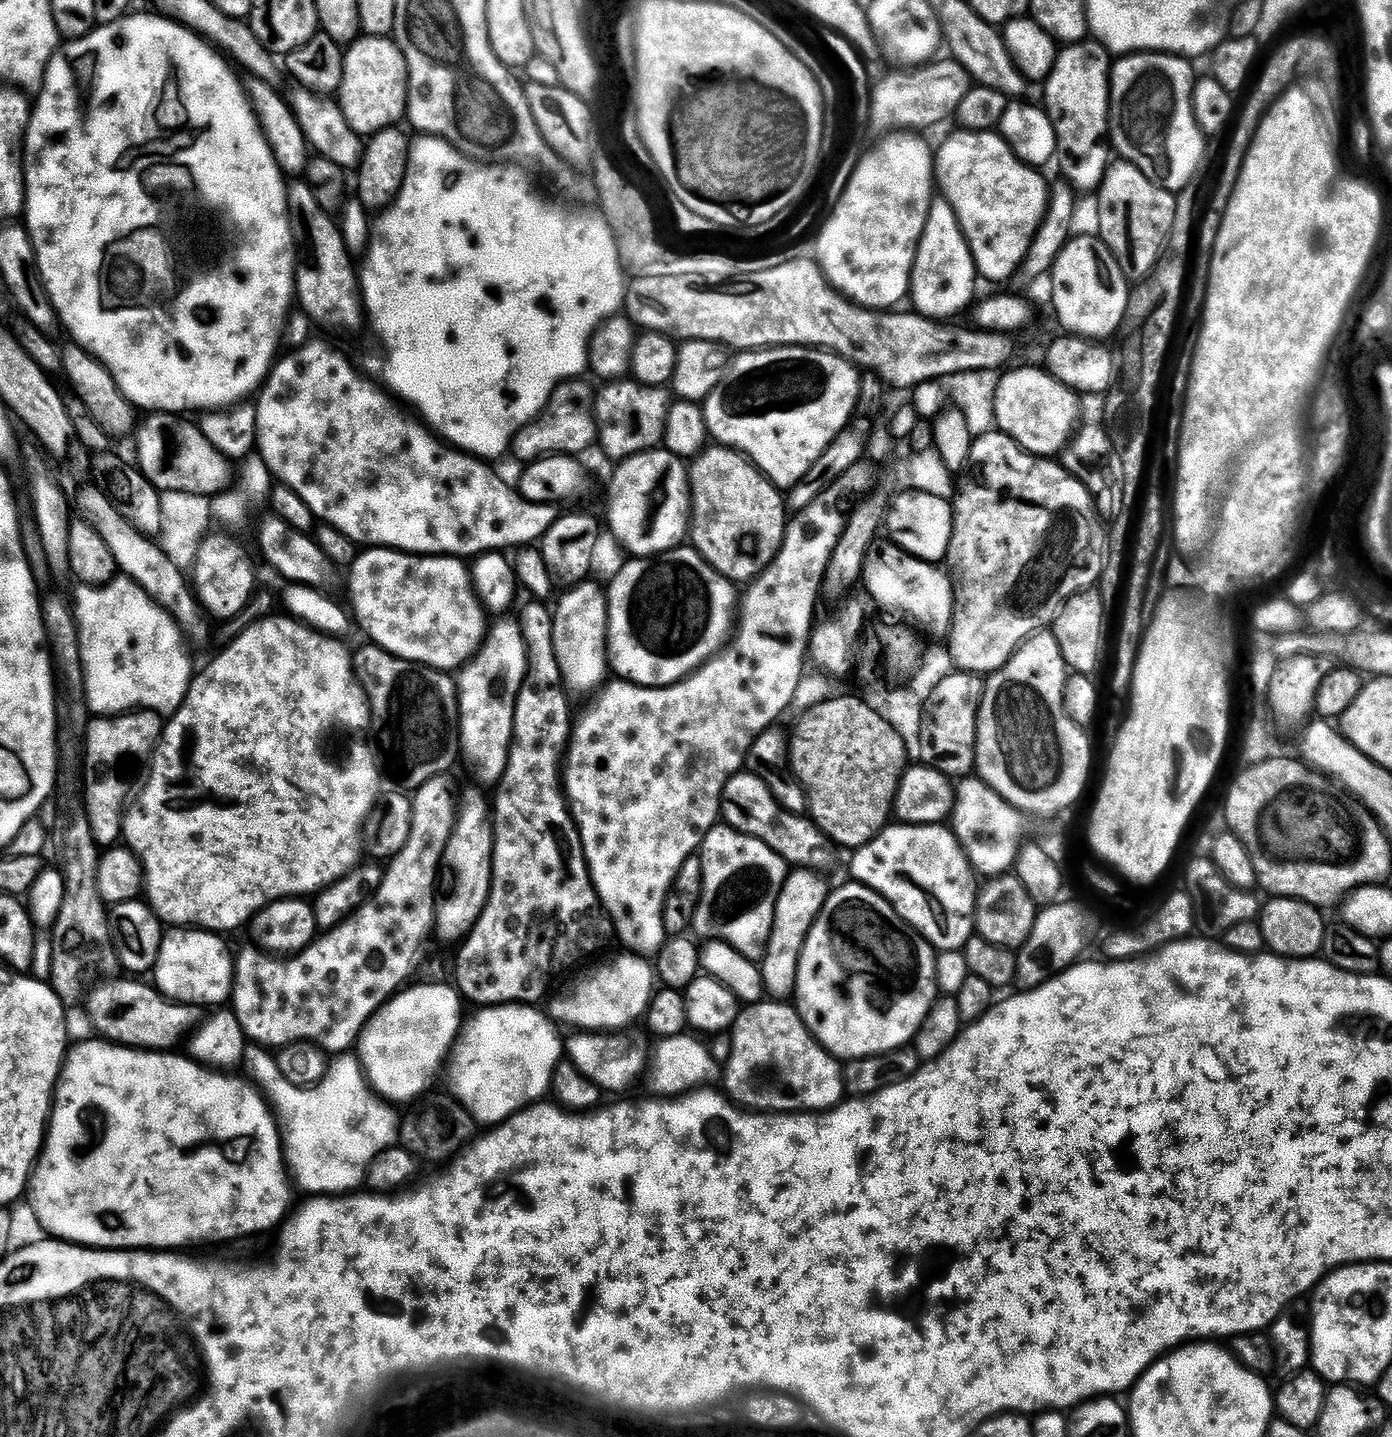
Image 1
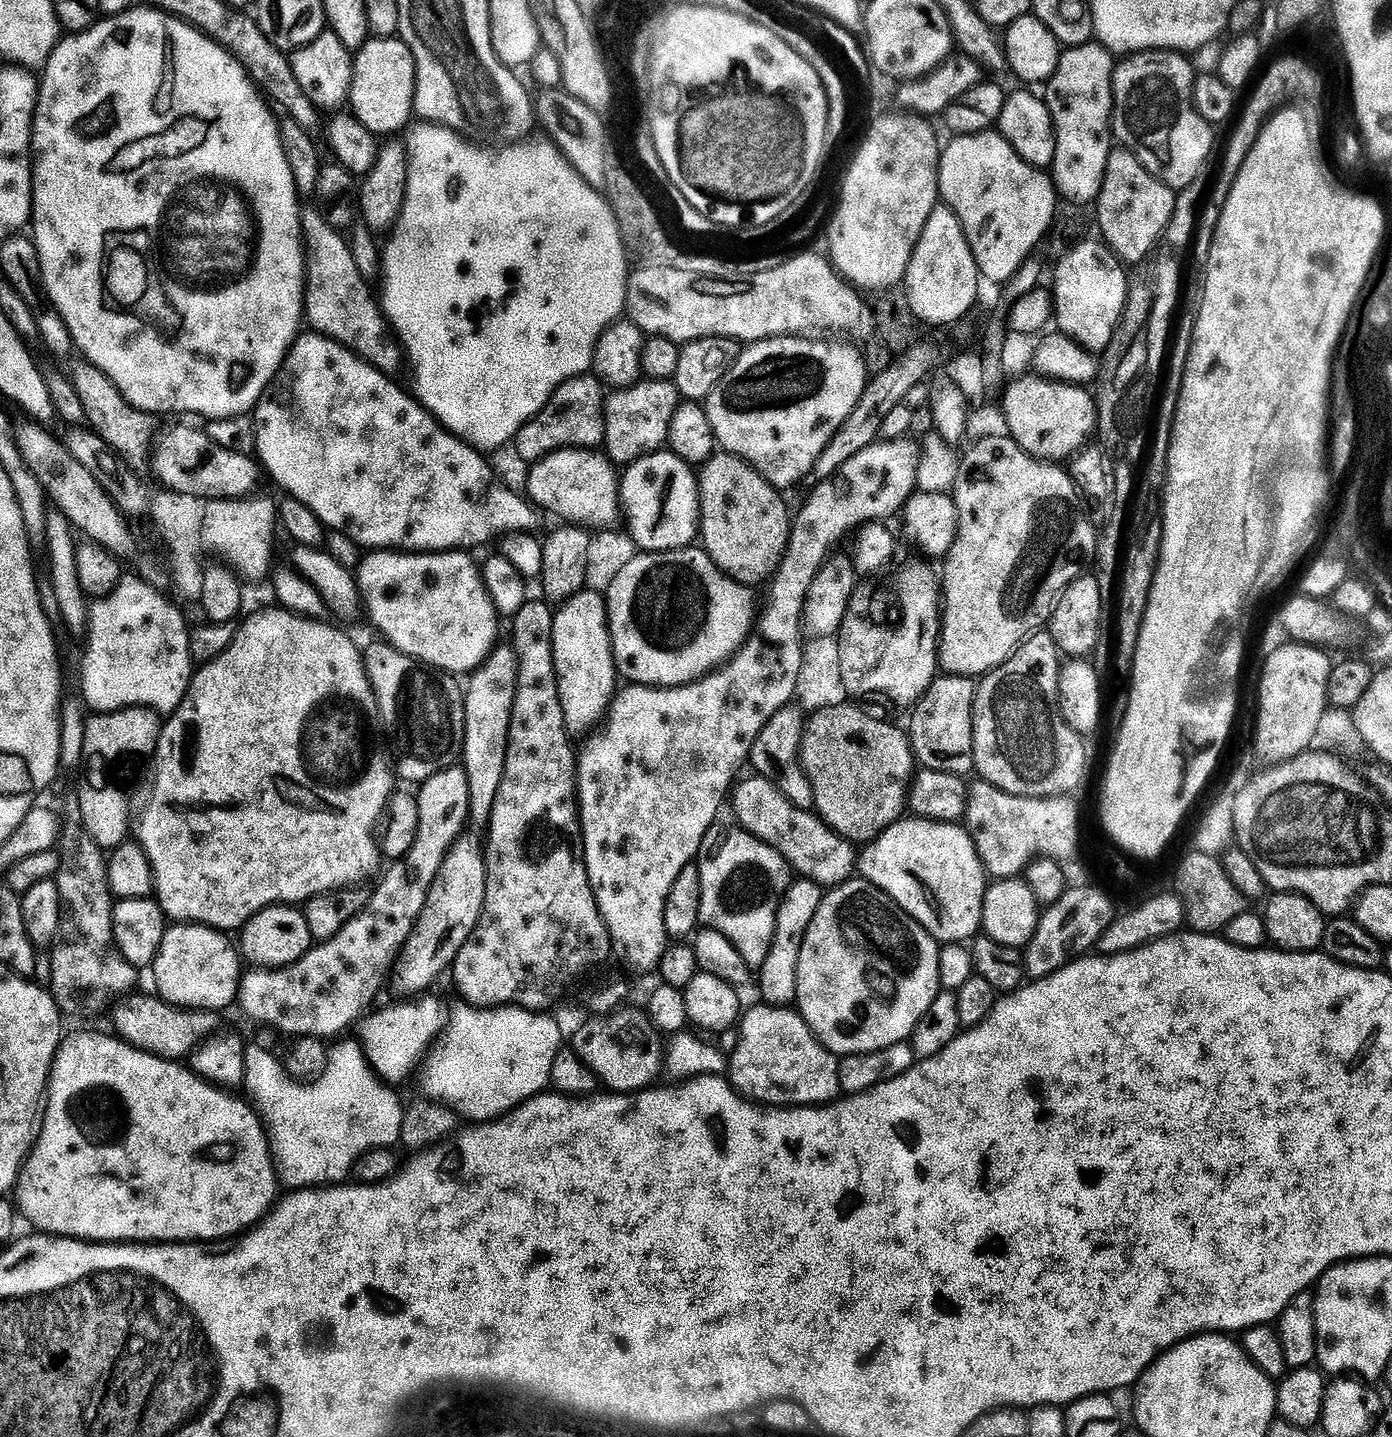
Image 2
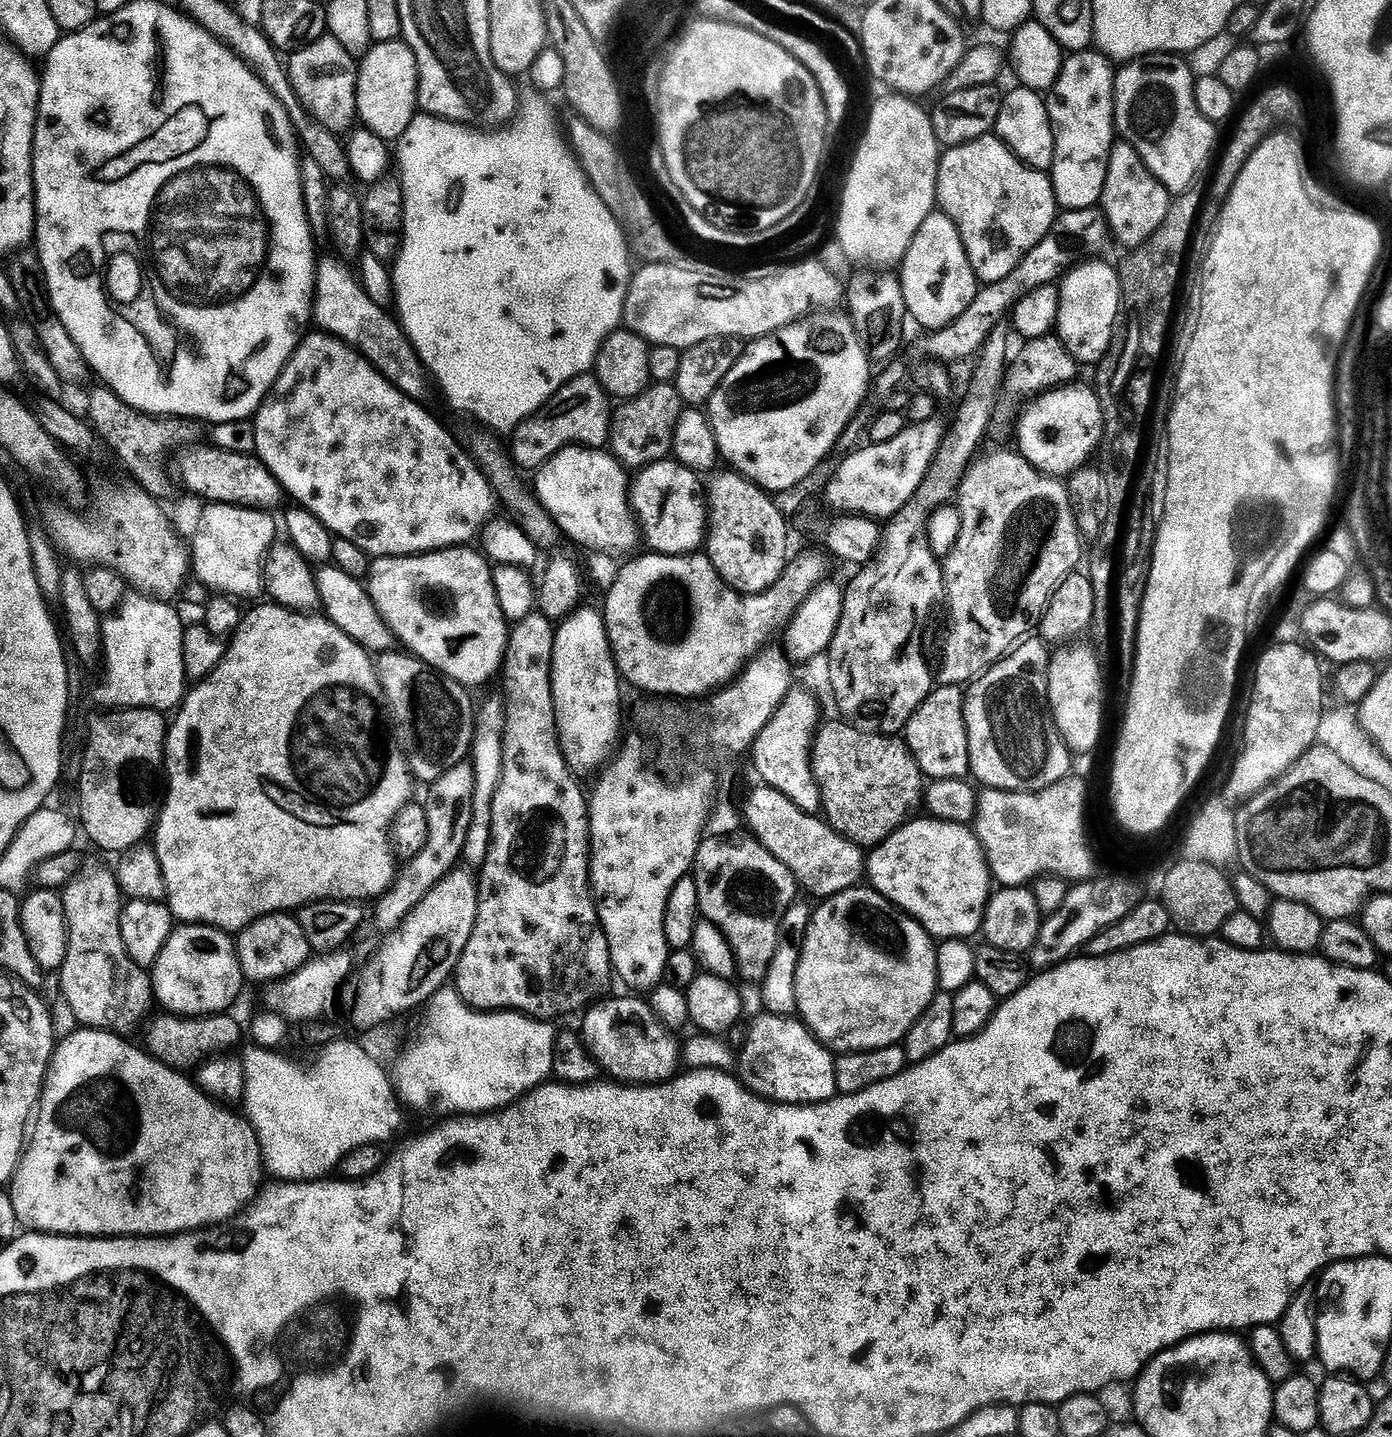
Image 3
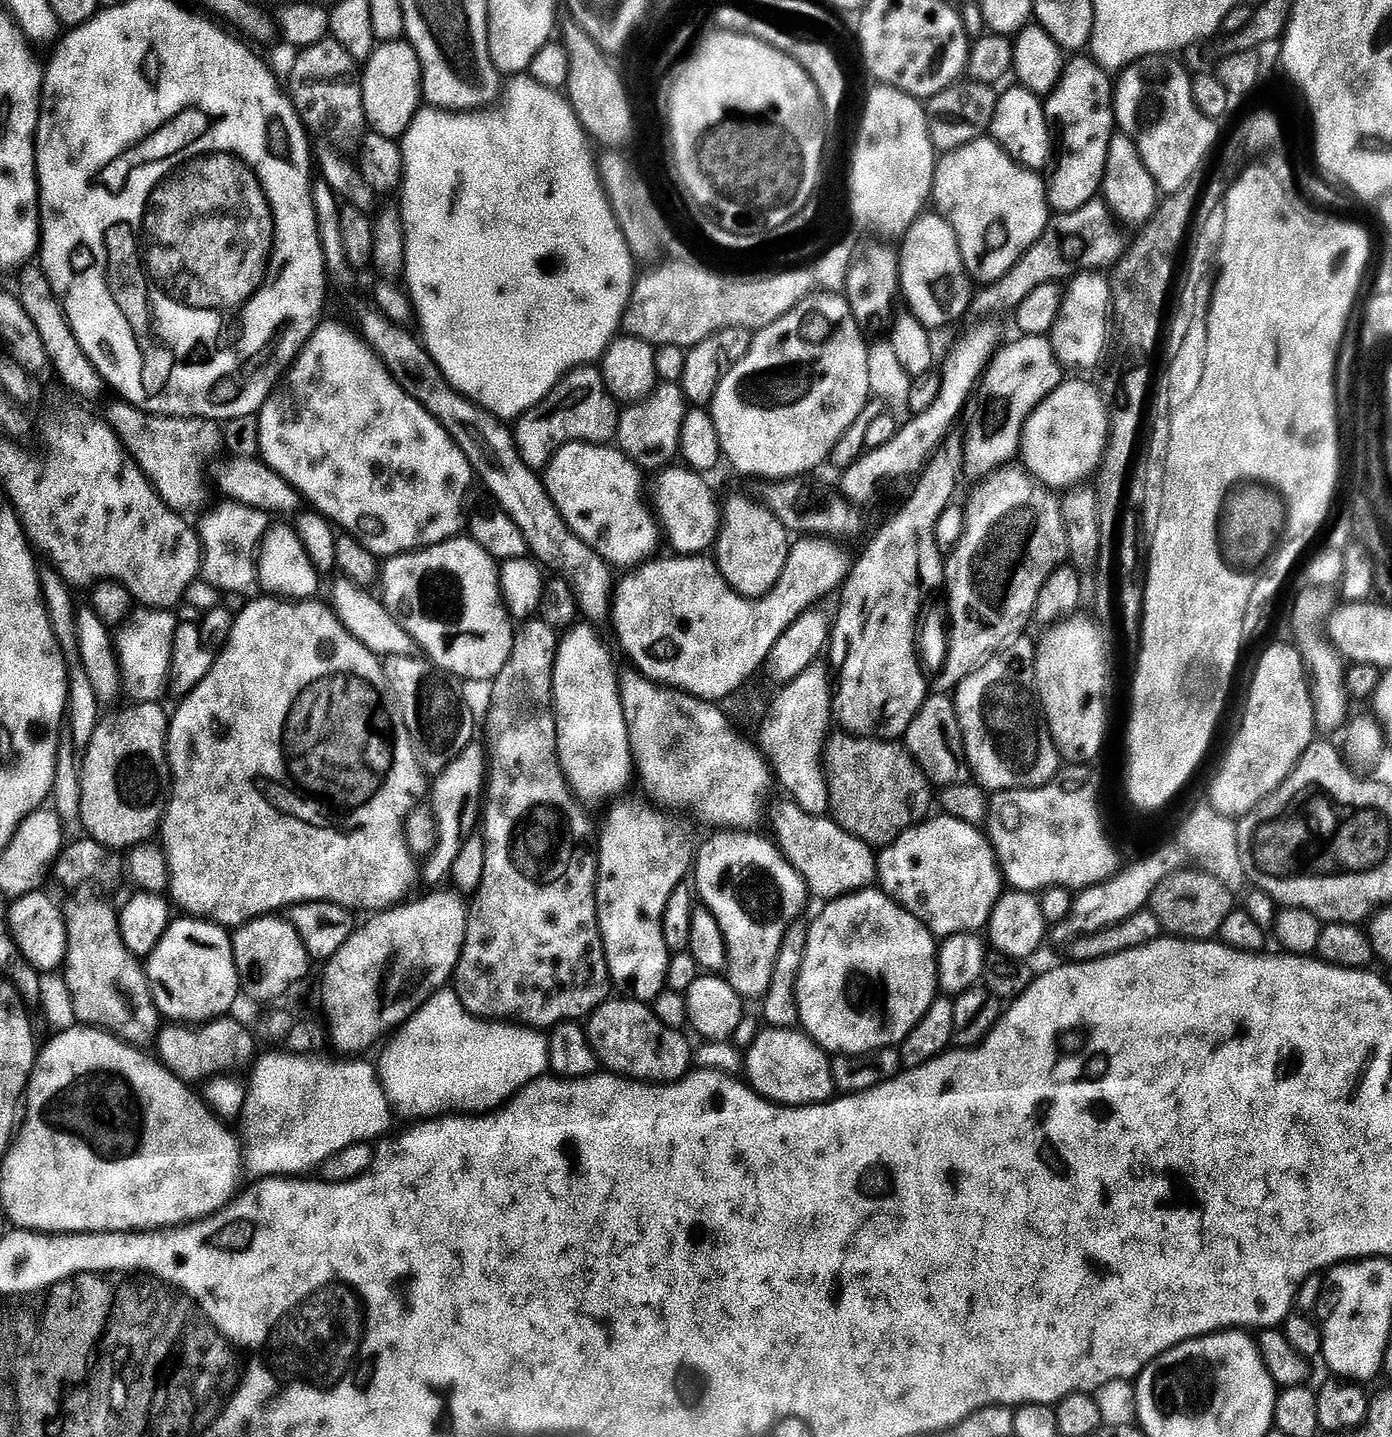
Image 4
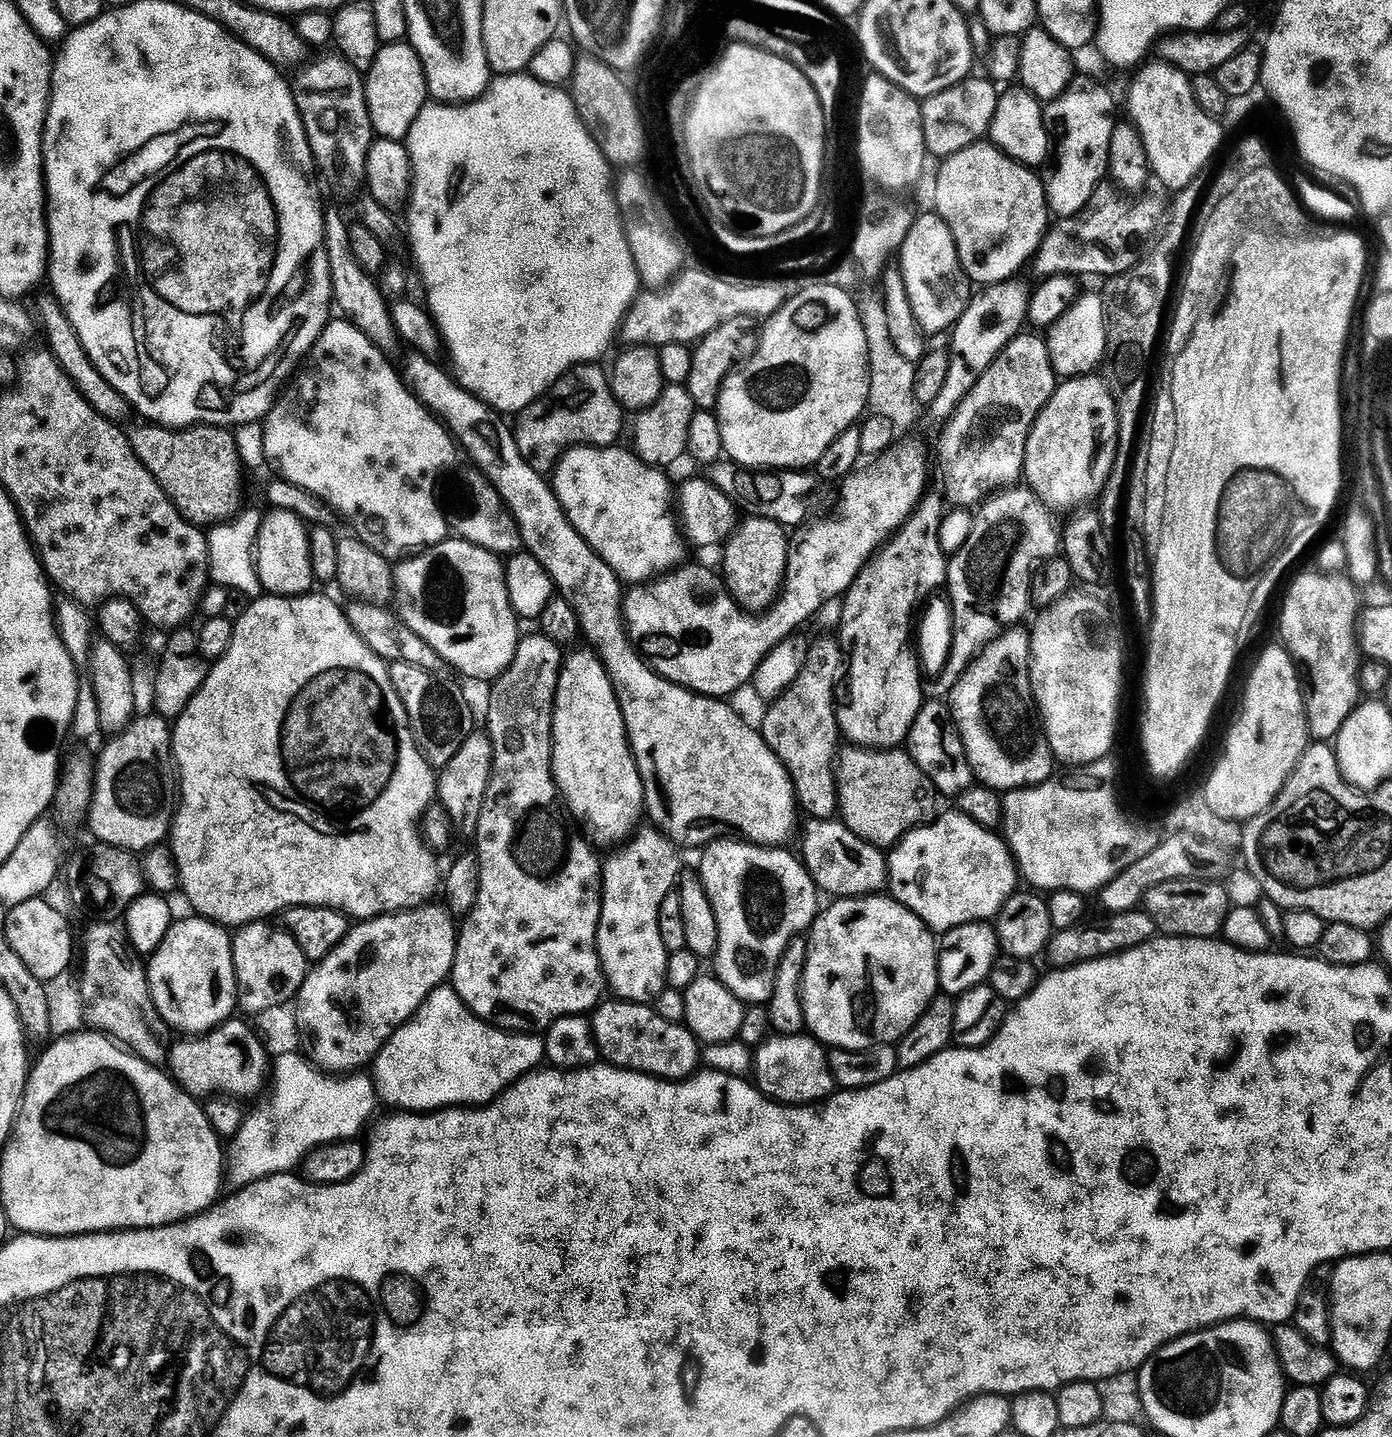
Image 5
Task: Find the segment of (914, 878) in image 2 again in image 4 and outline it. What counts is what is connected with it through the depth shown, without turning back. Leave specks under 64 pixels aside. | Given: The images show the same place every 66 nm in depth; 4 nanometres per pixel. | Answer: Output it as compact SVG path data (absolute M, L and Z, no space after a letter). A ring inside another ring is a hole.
M943 814L937 815L938 818L929 818L916 825L915 828L907 828L904 833L892 843L891 846L883 849L878 856L878 884L883 891L887 892L901 908L904 908L910 914L914 914L928 928L928 931L937 938L947 938L949 936L963 936L965 934L976 934L981 930L987 929L988 920L992 917L992 911L996 903L1000 901L1002 895L1002 873L999 863L996 859L996 852L992 848L992 841L977 825L967 824L961 820L956 820L952 816Z

